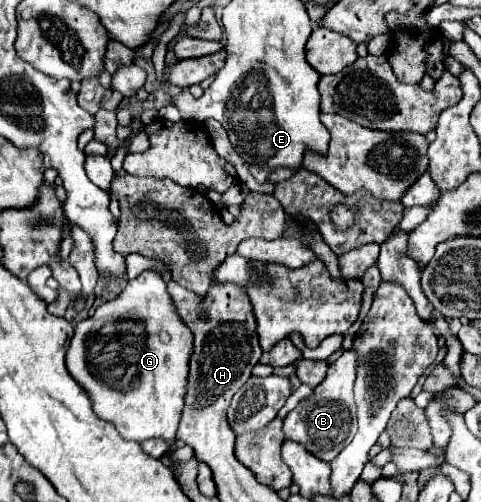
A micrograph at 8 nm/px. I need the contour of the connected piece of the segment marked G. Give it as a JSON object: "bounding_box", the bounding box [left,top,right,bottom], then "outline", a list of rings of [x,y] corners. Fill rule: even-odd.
{"bounding_box":[66,270,192,476],"outline":[[[146,270],[138,278],[128,280],[128,286],[114,300],[98,306],[94,316],[76,324],[66,350],[66,366],[72,378],[90,394],[94,412],[102,420],[112,422],[124,440],[164,438],[172,442],[168,454],[160,460],[176,476],[178,462],[170,460],[170,454],[176,450],[174,442],[184,408],[190,356],[192,330],[178,316],[160,274]],[[124,318],[132,322],[120,322]],[[128,324],[134,326],[132,334]],[[118,370],[122,372],[120,376],[116,376]]]}

